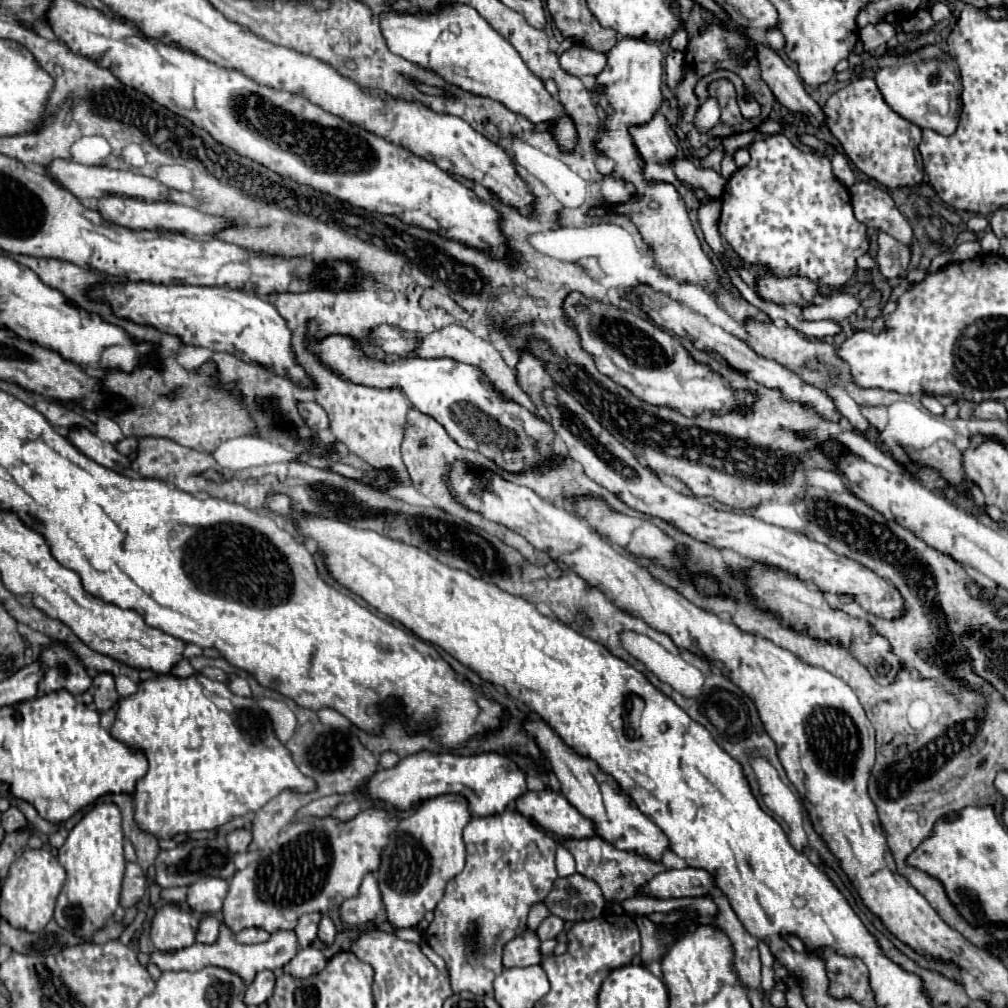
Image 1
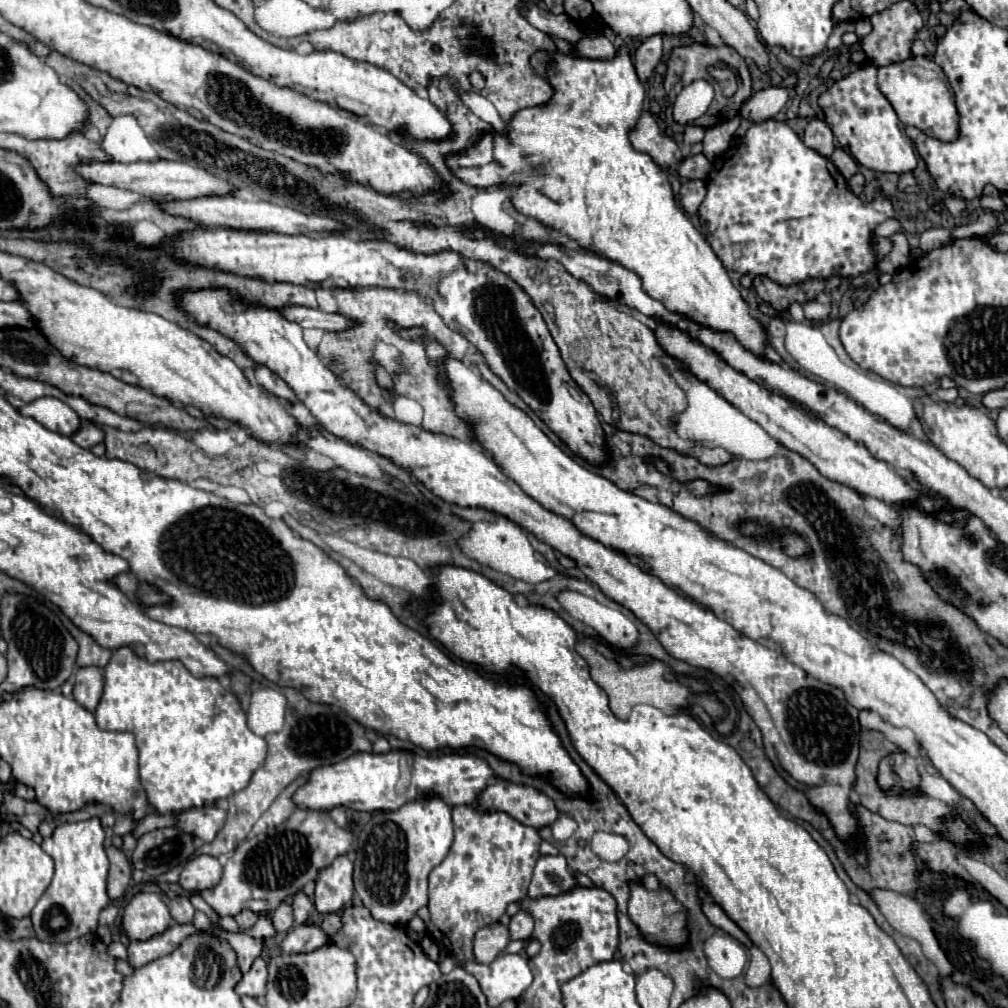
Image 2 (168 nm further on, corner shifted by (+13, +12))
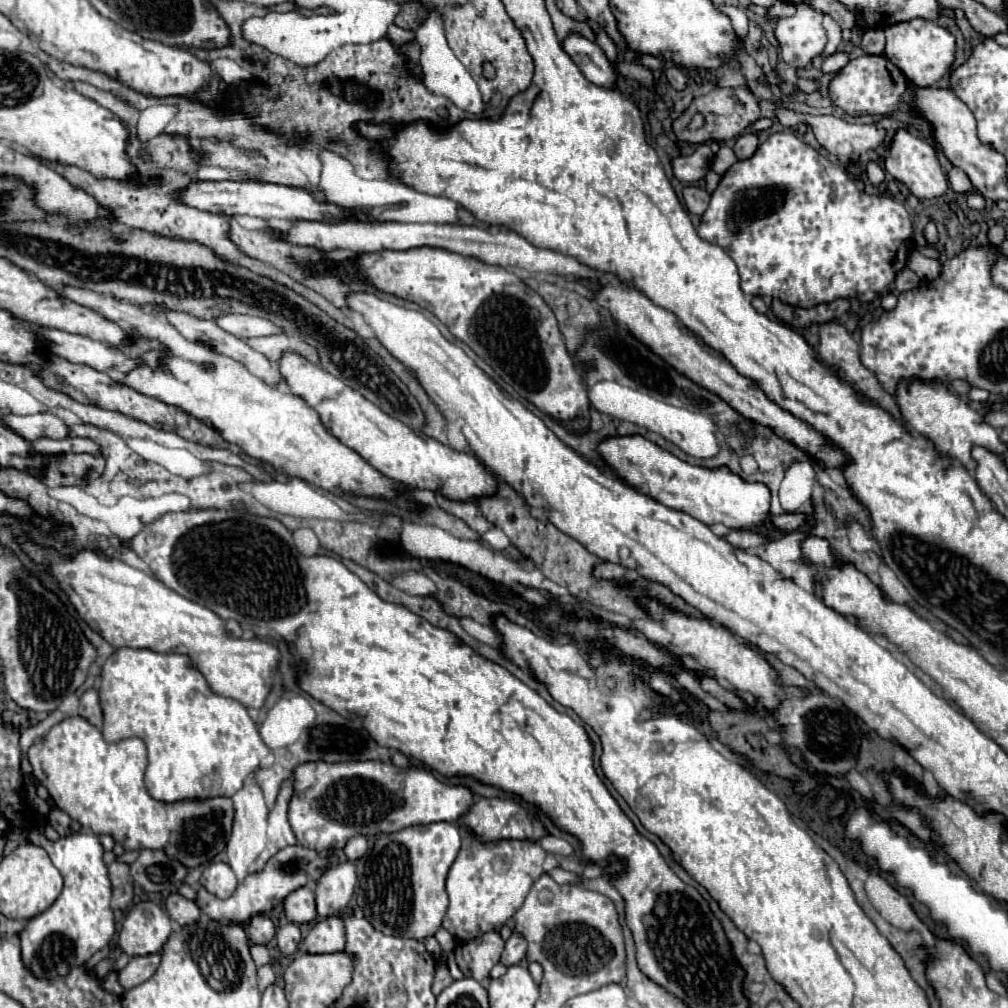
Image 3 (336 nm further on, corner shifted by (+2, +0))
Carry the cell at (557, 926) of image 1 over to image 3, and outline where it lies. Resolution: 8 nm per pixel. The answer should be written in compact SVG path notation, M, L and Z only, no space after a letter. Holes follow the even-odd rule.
M513 934L505 942L505 950L501 954L501 964L505 964L505 966L521 964L521 960L525 958L525 950L527 950L527 942L519 934Z

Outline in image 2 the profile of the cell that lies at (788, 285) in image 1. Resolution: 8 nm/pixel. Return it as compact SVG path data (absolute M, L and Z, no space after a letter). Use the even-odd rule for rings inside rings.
M754 276L754 288L760 298L768 300L778 310L784 310L790 302L802 300L796 296L798 288L784 288L784 286L776 286L774 282L770 284L768 276Z

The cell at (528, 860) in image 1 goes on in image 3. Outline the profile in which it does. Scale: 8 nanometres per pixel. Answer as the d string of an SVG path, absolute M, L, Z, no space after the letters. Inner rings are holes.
M467 834L447 874L449 908L443 918L443 928L451 932L455 940L473 940L489 930L499 930L521 908L531 884L543 874L545 856L547 852L529 840L485 844Z

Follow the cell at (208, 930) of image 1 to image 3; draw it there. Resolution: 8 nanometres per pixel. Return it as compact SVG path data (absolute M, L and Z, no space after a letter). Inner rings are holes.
M169 894L165 898L165 910L167 910L169 918L175 920L177 924L181 924L181 926L195 922L201 916L199 908L191 900L183 898L181 894Z

